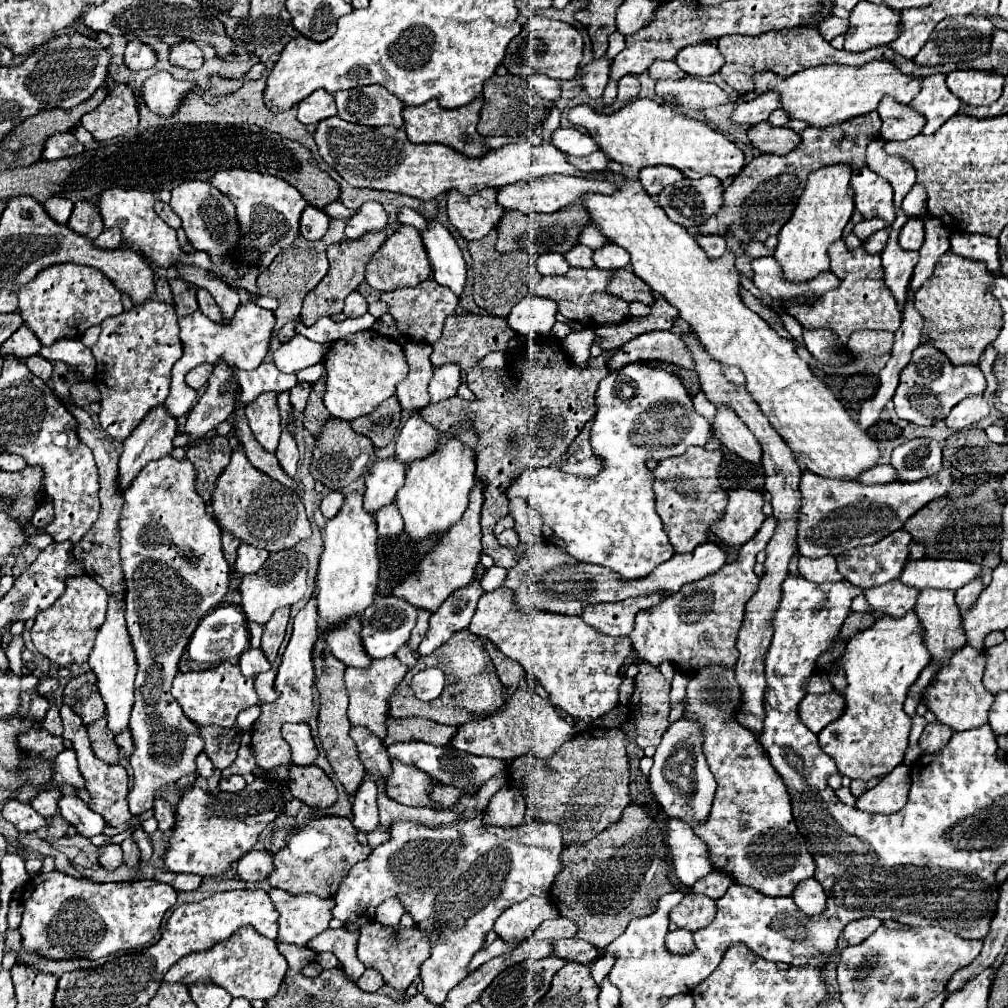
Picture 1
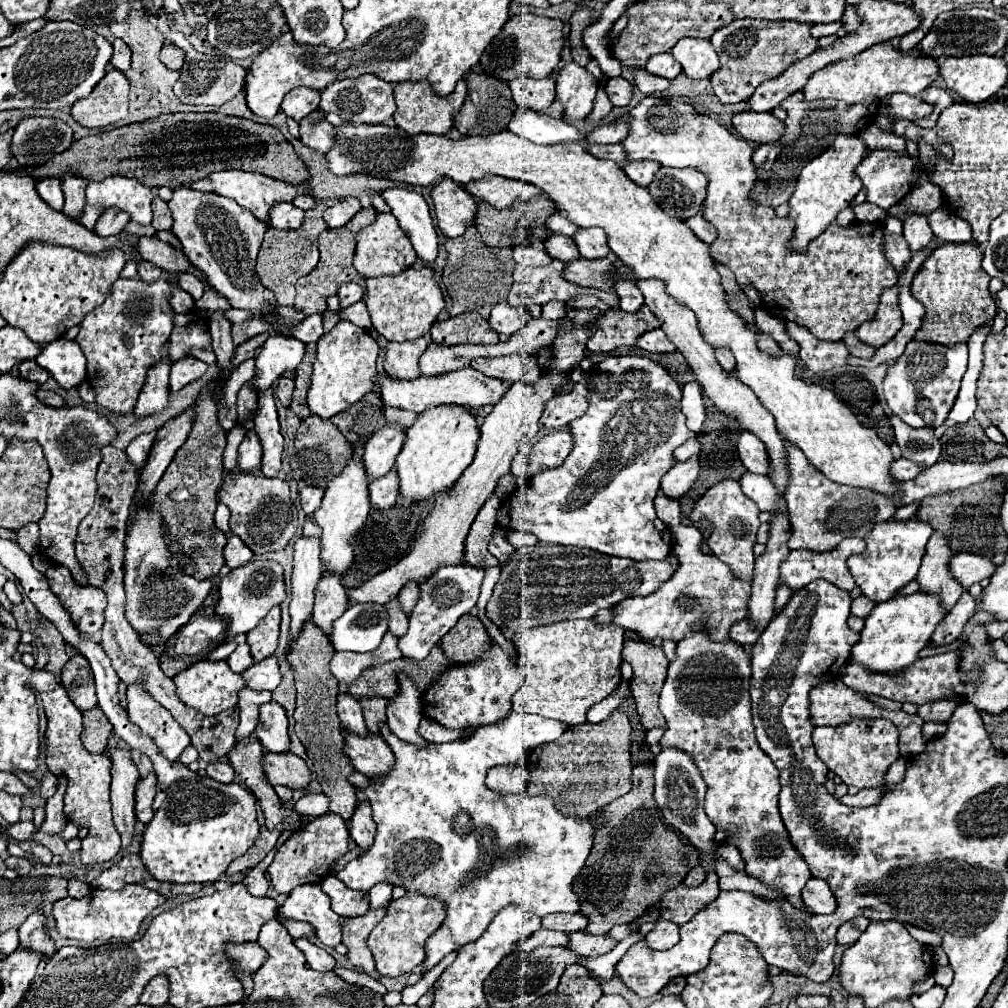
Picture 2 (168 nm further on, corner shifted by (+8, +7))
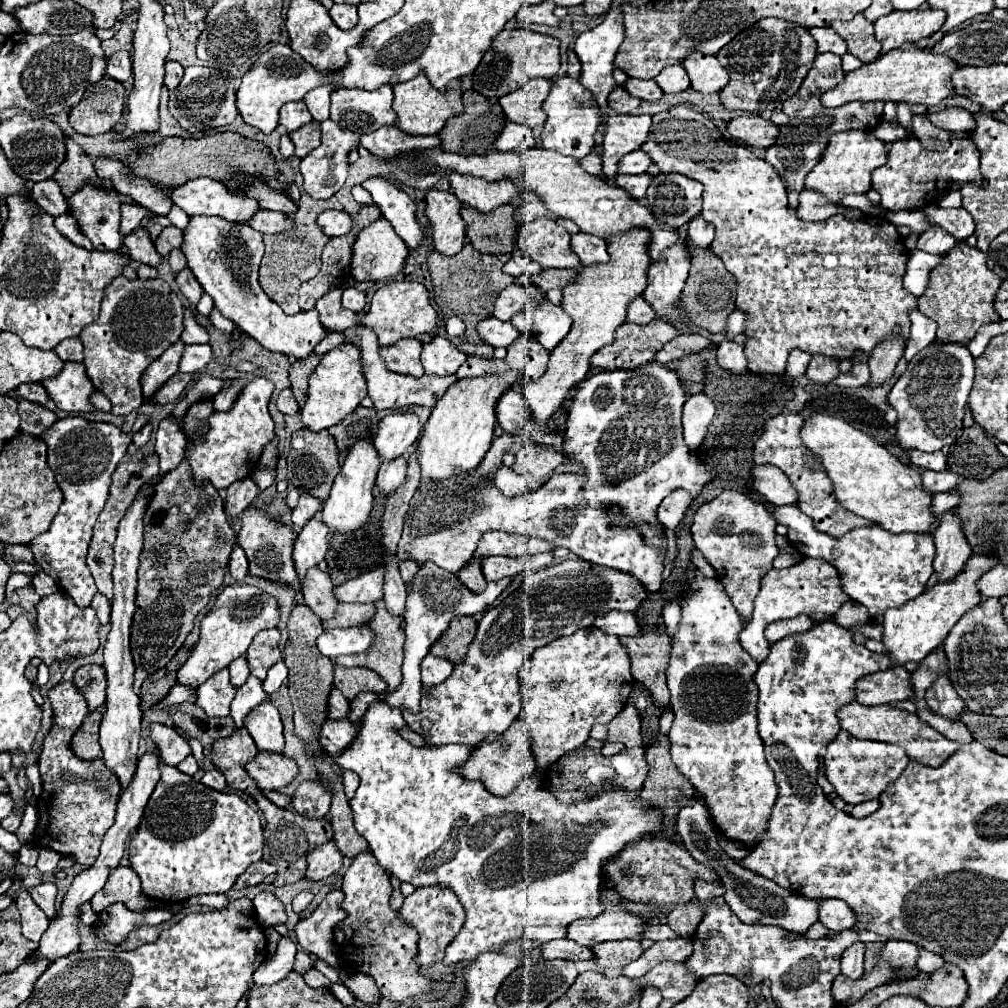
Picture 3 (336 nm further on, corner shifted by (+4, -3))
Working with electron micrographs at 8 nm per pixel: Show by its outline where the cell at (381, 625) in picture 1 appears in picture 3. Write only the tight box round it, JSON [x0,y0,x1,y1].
[317,624,373,660]

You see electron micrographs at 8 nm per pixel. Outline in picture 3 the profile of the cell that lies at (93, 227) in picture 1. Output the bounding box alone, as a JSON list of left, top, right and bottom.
[53,136,103,196]

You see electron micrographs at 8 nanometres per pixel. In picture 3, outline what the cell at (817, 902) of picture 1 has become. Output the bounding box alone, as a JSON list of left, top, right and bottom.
[819,900,857,934]

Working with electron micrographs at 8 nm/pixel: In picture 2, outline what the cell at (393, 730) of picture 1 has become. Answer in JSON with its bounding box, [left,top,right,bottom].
[359,698,389,736]

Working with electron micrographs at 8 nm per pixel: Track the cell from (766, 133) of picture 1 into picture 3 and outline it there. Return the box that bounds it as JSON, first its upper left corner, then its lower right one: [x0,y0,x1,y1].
[727,114,779,150]

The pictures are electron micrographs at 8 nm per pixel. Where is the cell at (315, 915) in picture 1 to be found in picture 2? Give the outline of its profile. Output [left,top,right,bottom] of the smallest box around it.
[279,884,342,948]

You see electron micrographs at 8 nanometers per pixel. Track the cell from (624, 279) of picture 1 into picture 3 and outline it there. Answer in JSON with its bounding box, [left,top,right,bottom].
[515,270,575,292]

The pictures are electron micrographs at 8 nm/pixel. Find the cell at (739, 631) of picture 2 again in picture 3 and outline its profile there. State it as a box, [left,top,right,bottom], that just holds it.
[739,558,849,664]

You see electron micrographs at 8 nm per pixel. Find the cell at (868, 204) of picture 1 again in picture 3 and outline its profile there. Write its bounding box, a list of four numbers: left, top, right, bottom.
[873,134,985,212]

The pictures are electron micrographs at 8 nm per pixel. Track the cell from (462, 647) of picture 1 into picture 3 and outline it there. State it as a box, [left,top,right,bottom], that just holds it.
[333,664,387,700]

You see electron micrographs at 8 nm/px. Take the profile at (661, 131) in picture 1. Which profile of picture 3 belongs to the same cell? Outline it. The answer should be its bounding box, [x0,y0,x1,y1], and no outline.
[641,114,917,374]

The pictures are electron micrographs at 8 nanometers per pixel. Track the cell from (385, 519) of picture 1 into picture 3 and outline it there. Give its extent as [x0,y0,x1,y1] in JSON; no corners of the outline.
[377,456,407,494]

